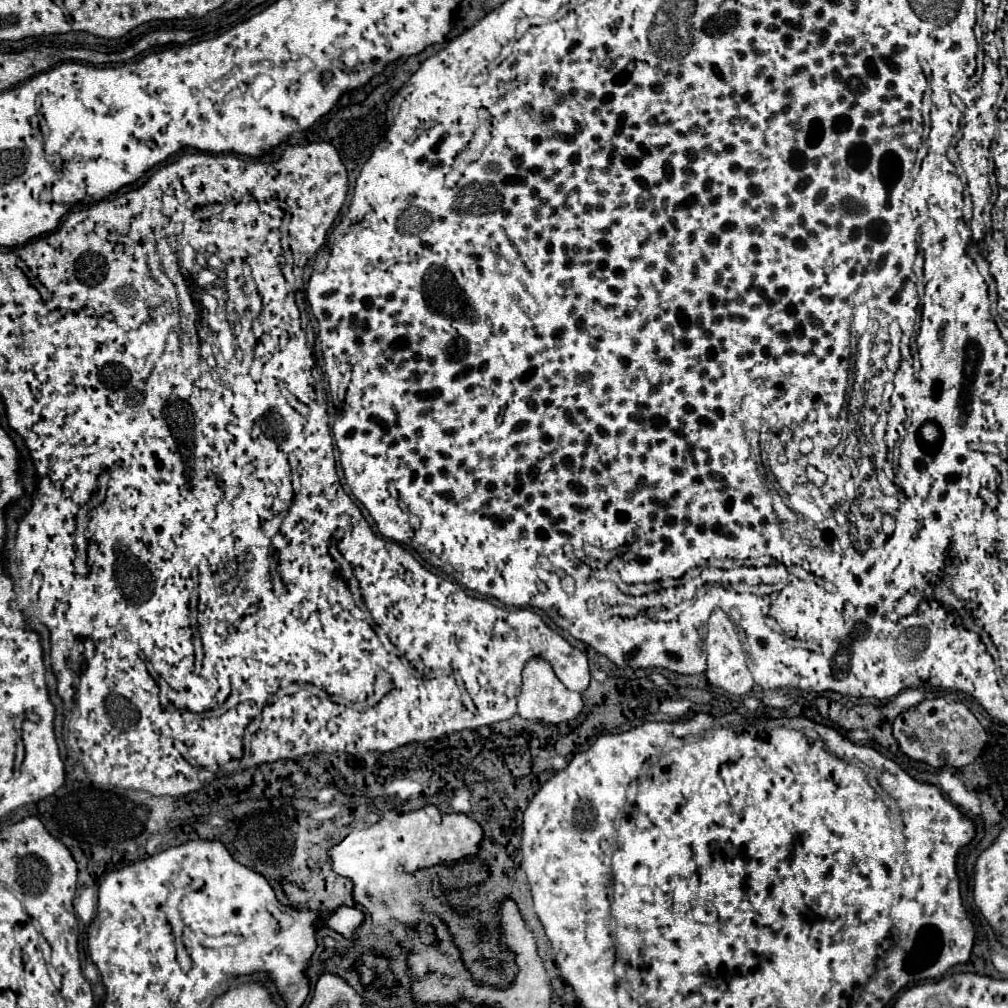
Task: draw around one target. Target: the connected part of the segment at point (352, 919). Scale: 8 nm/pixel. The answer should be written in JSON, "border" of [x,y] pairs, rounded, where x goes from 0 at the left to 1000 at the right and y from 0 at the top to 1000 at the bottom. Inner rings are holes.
{"border":[[[337,899],[333,903],[331,909],[323,911],[323,919],[327,919],[329,923],[341,927],[343,931],[349,931],[351,923],[357,919],[357,915],[361,913],[361,907],[355,901],[345,901],[345,899]]]}

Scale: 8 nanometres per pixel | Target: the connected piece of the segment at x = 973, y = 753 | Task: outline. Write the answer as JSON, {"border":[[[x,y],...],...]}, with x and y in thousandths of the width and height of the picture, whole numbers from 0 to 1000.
{"border":[[[937,692],[917,694],[891,708],[887,714],[887,732],[901,752],[923,758],[925,762],[958,760],[970,752],[978,738],[978,726],[968,710],[954,696],[938,696]]]}

